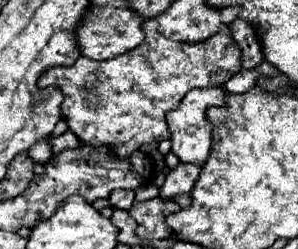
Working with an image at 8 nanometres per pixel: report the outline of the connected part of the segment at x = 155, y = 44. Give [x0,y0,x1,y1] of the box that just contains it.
[38,19,240,159]

